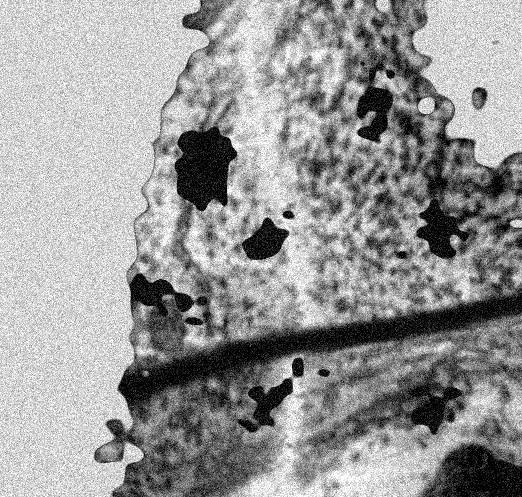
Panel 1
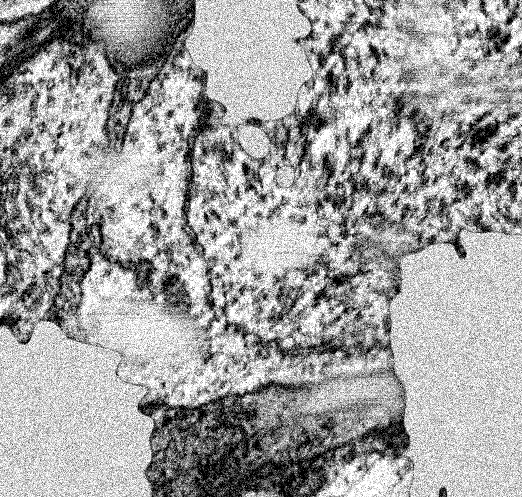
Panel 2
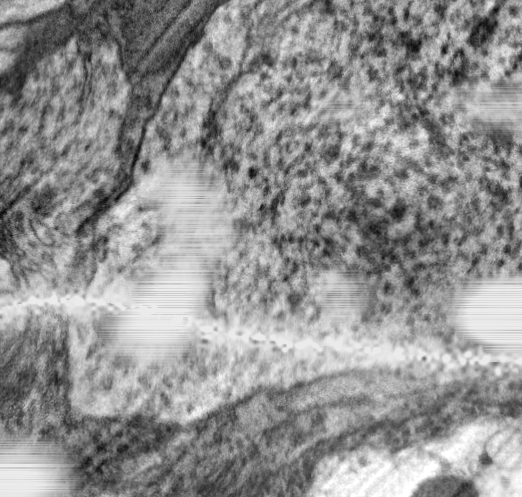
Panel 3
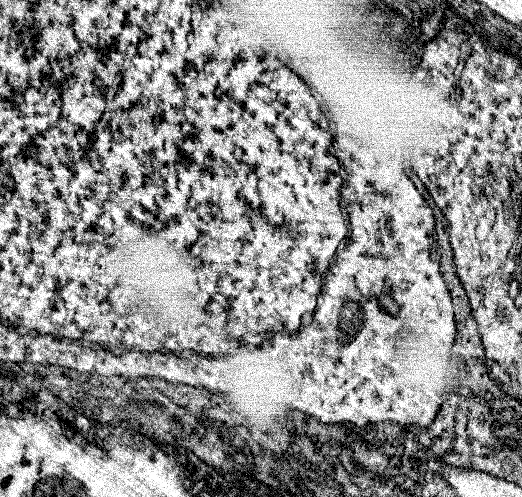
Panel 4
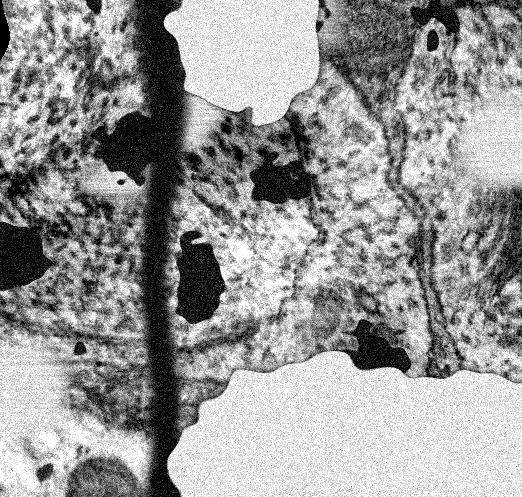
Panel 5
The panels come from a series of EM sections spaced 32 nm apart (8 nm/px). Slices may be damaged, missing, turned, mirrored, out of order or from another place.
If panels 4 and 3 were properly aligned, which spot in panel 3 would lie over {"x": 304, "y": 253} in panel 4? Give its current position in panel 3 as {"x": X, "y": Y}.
{"x": 227, "y": 253}

